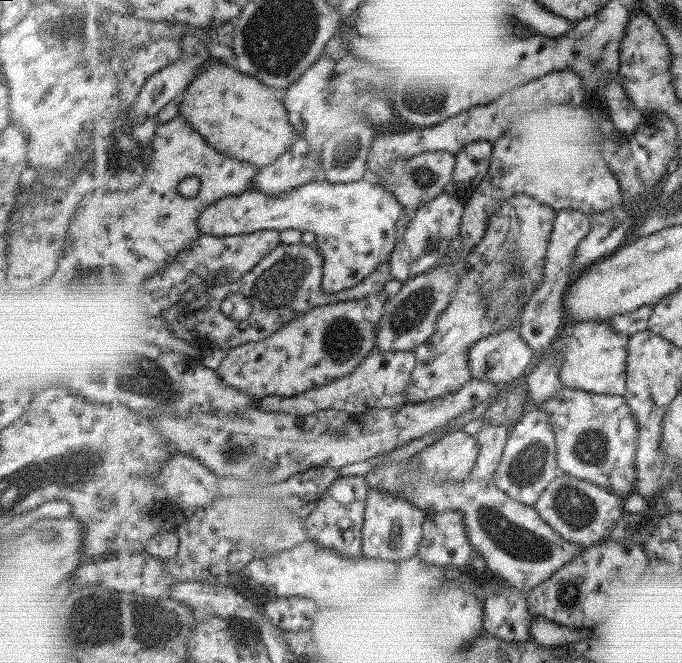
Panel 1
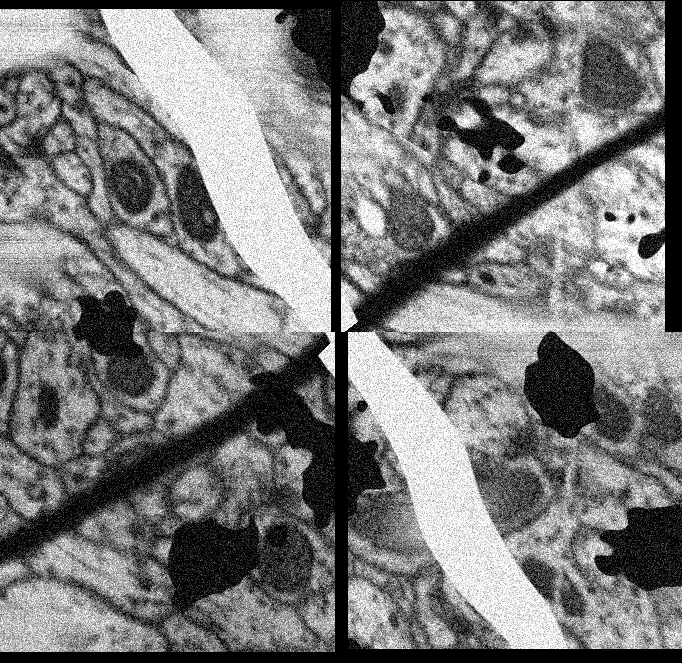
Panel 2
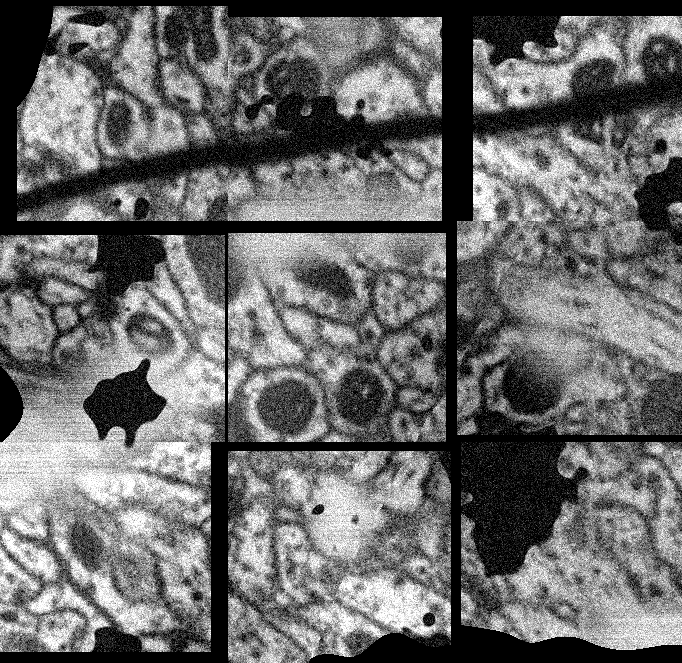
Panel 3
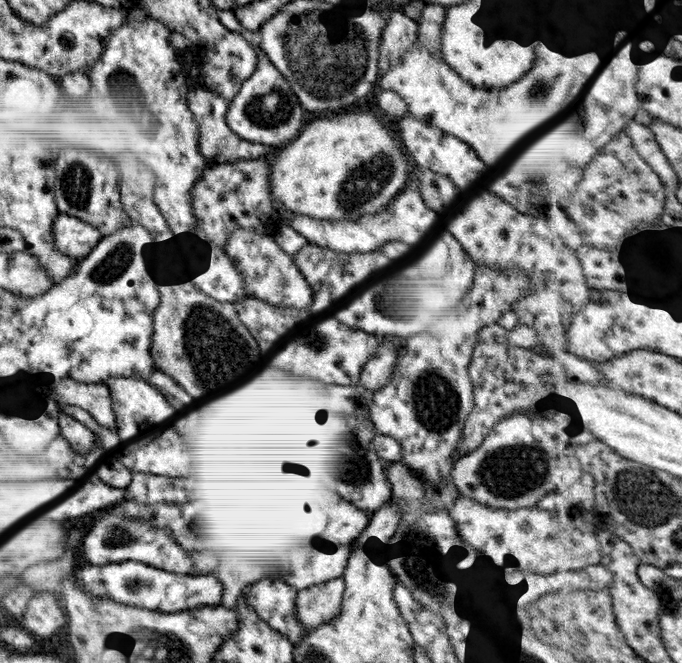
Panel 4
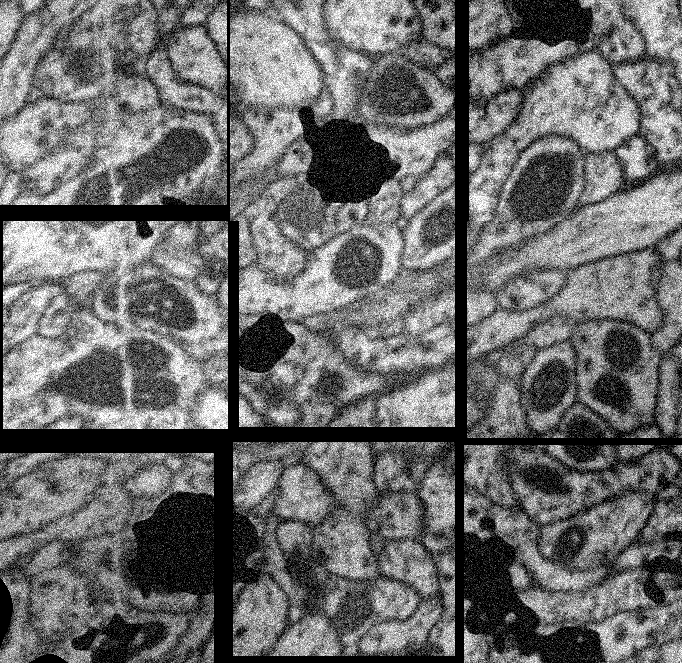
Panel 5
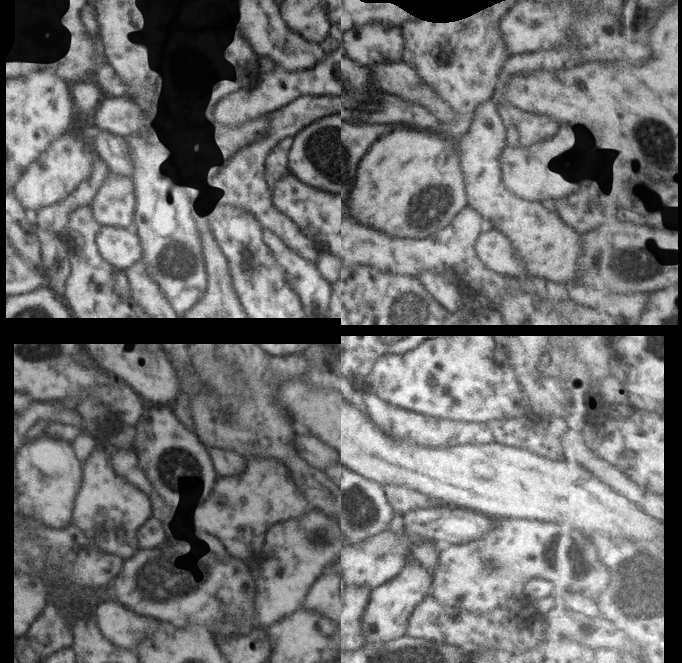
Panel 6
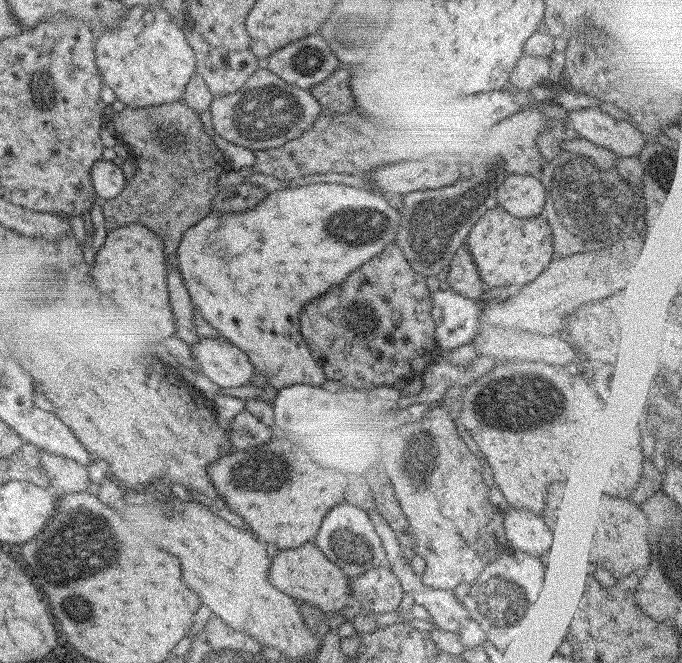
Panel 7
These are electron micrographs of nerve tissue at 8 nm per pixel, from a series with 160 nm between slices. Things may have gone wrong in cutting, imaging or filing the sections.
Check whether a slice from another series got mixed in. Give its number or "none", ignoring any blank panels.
7

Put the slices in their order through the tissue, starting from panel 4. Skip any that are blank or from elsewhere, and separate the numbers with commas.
4, 3, 6, 2, 5, 1

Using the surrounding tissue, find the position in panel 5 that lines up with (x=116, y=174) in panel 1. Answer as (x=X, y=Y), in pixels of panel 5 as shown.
(x=124, y=85)

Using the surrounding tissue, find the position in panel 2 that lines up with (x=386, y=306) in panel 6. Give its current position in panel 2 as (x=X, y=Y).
(x=384, y=219)

